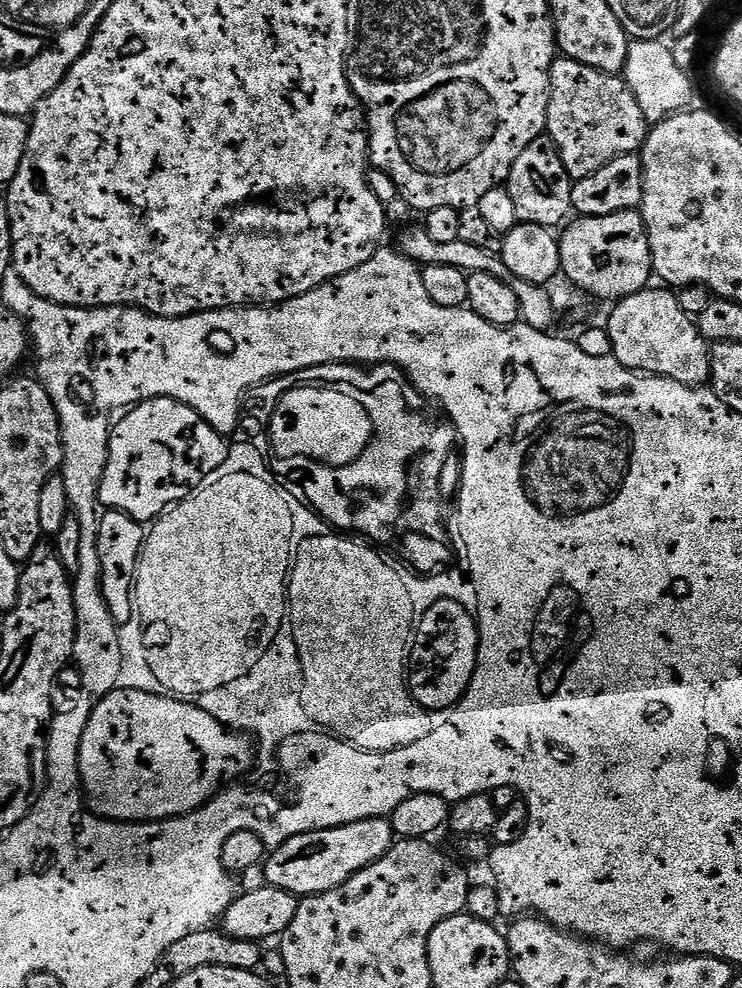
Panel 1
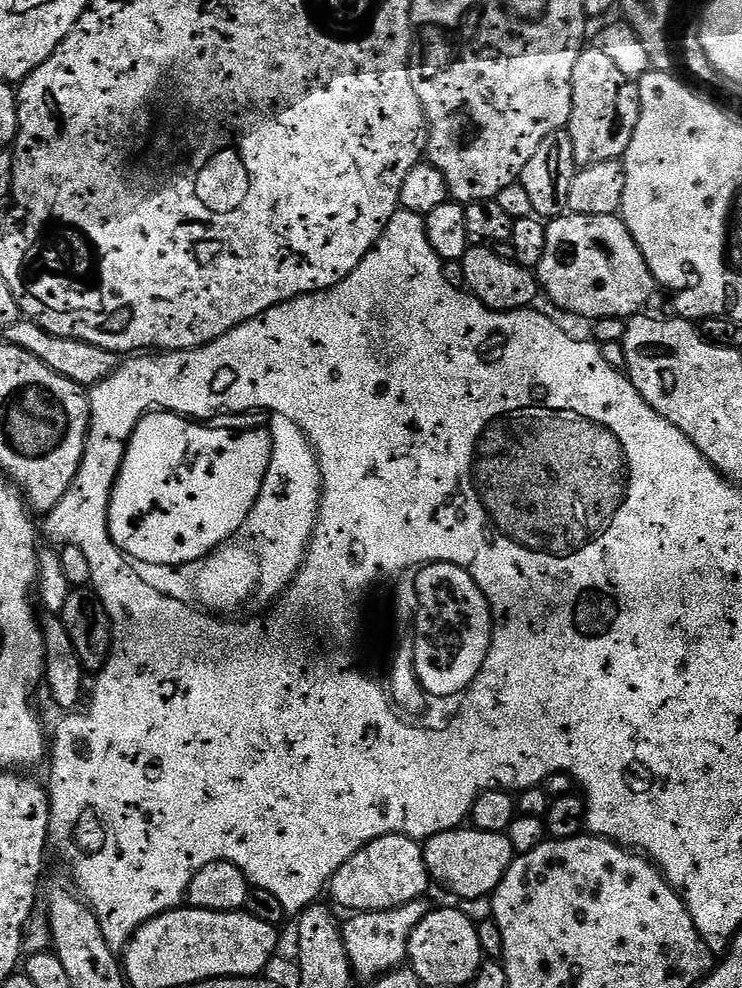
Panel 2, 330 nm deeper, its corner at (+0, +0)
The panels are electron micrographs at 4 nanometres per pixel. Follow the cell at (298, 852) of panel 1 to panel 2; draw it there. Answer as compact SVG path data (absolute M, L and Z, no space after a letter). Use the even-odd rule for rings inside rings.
M383 836L367 844L332 876L331 903L337 909L349 908L349 913L381 912L421 899L430 887L430 877L423 860L421 841L408 836Z

